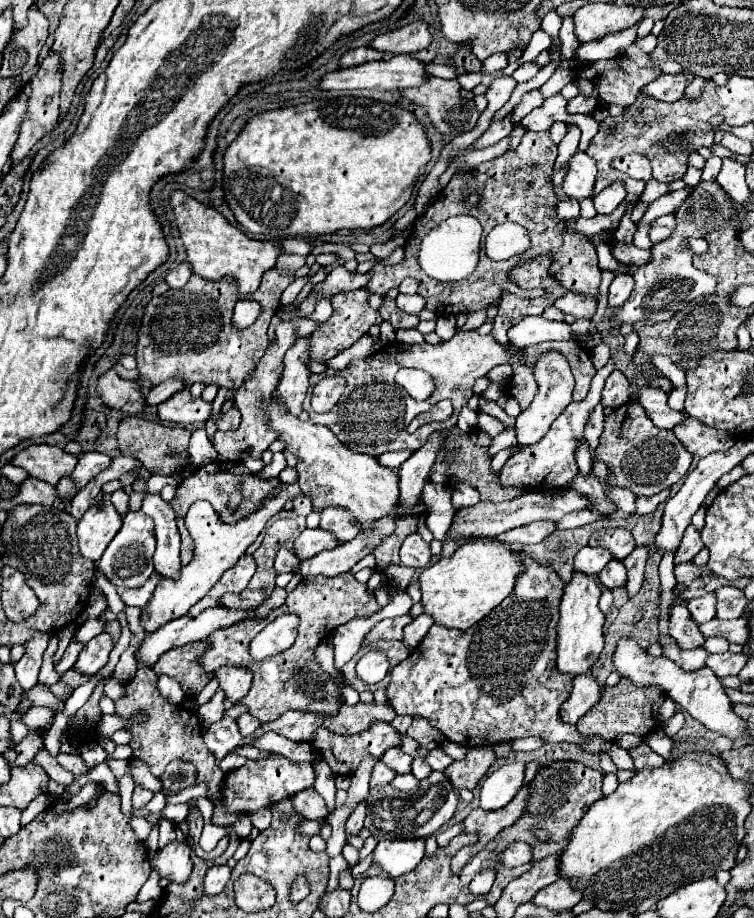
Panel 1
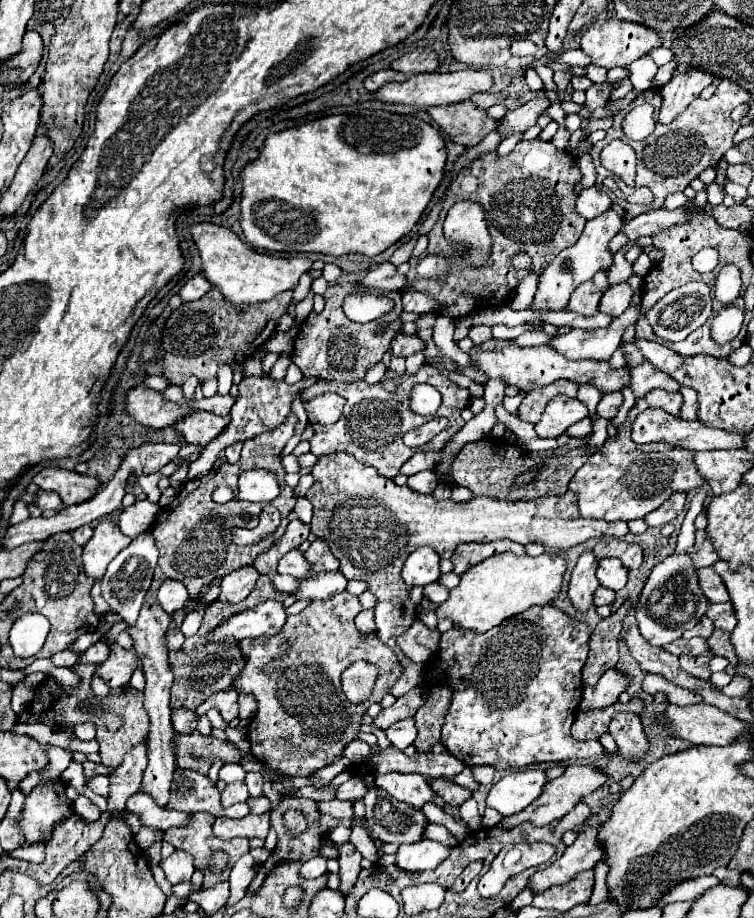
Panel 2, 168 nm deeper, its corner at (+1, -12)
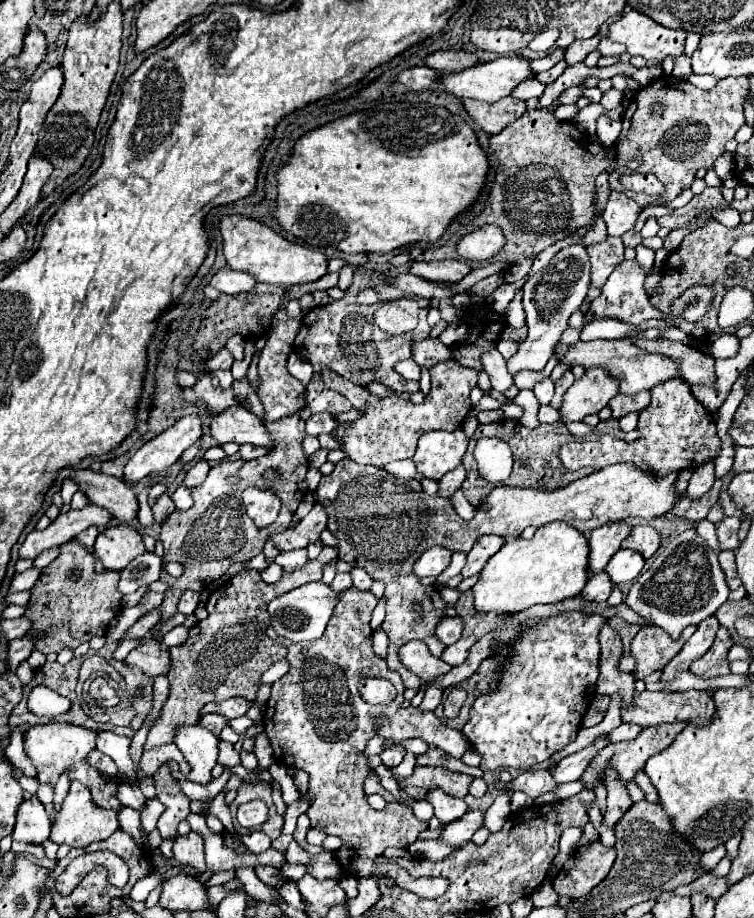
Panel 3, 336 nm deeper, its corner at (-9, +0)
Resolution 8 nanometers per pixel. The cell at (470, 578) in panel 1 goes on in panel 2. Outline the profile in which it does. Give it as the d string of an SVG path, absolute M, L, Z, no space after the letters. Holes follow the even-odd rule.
M510 552L494 554L480 564L470 566L462 576L460 584L450 590L446 602L436 608L436 616L450 618L456 628L486 632L498 626L502 620L524 612L534 604L550 604L556 594L560 592L562 574L566 570L566 560L556 554L542 554L542 556L522 556L516 558Z

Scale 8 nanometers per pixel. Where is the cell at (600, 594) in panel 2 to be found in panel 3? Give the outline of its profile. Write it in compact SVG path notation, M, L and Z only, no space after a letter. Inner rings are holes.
M600 572L600 574L596 574L596 576L592 576L592 578L588 580L588 584L586 584L586 588L580 592L580 596L582 596L584 600L590 600L590 602L606 602L608 596L610 596L612 586L614 586L612 580L610 580L604 572Z

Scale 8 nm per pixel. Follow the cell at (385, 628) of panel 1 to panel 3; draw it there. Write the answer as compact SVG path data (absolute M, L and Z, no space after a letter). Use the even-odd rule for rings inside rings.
M458 616L456 618L444 618L436 626L436 636L438 636L440 642L450 646L462 636L462 628L464 628L464 620L462 618L458 618Z

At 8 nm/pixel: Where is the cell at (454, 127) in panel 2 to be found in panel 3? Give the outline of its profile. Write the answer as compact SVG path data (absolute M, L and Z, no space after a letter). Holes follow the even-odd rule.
M512 96L496 104L488 104L482 100L464 100L464 106L468 114L476 120L476 124L488 134L502 132L508 124L512 124L512 120L518 120L528 110L524 100L514 100Z

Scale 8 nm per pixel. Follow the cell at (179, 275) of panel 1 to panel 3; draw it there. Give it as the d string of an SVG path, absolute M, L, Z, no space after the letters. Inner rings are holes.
M226 266L212 276L210 284L224 294L236 296L240 292L250 292L256 286L256 280L252 280L252 276L248 276L248 272L236 272Z

